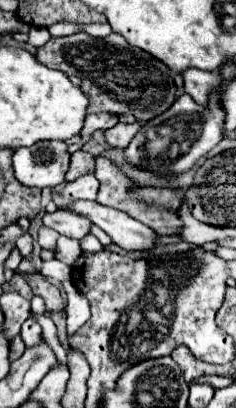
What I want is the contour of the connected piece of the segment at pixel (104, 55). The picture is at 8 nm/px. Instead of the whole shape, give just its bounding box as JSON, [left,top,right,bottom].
[34,34,176,122]

